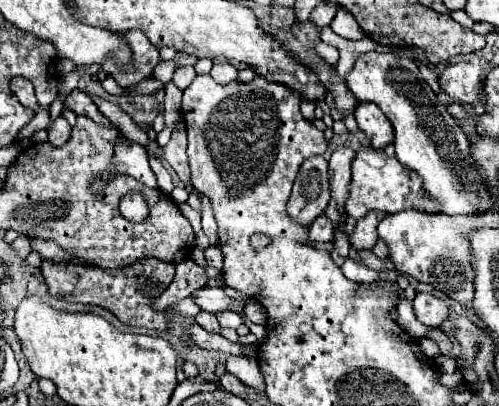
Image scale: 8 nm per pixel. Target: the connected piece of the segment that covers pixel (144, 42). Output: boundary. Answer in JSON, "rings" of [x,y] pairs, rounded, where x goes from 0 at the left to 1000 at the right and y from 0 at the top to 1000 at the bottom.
{"rings":[[[267,71],[255,81],[255,101],[263,111],[263,126],[267,126],[267,175],[259,180],[242,180],[242,185],[226,185],[230,200],[242,209],[242,214],[263,214],[271,204],[279,204],[283,195],[299,190],[307,180],[307,165],[319,155],[319,126],[311,111],[303,111],[303,101],[279,76],[279,71]]]}

